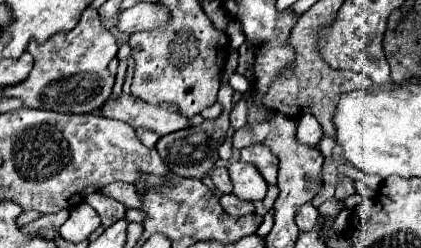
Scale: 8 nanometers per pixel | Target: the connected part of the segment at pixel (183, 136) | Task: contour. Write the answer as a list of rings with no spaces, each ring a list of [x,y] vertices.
[[[223,81],[217,95],[217,102],[222,104],[222,115],[214,121],[202,121],[196,127],[186,127],[174,133],[168,133],[164,137],[160,137],[156,151],[162,159],[166,159],[166,165],[170,165],[170,171],[178,177],[196,177],[196,179],[204,179],[210,169],[214,169],[216,161],[218,161],[218,147],[224,143],[226,131],[230,127],[230,109],[232,109],[232,89],[230,89],[229,81]]]

